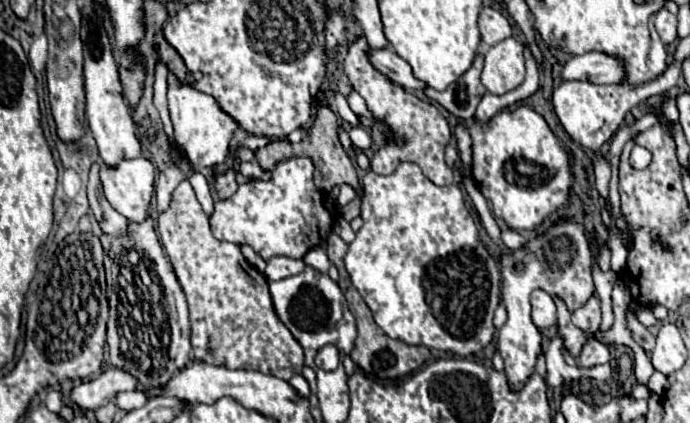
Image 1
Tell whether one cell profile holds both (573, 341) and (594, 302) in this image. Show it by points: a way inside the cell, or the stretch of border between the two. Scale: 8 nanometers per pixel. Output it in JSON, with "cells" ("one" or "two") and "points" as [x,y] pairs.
{"cells":"two","points":[[571,312],[571,322],[575,326],[578,326],[582,331],[584,331],[585,334],[588,335]]}

